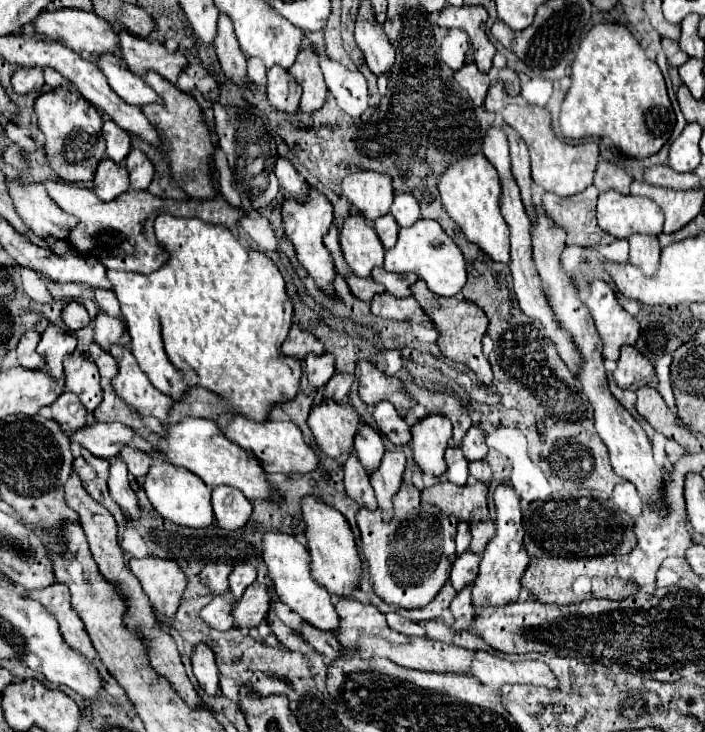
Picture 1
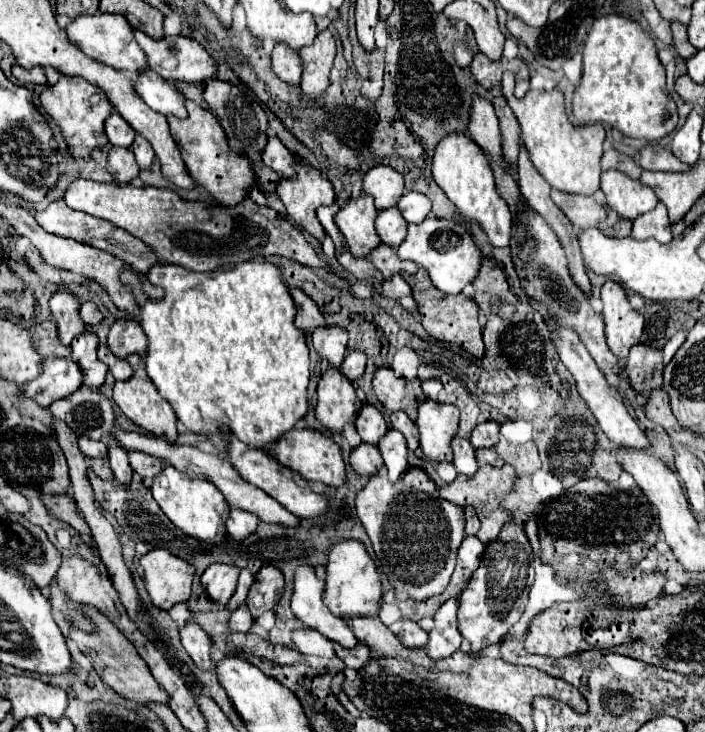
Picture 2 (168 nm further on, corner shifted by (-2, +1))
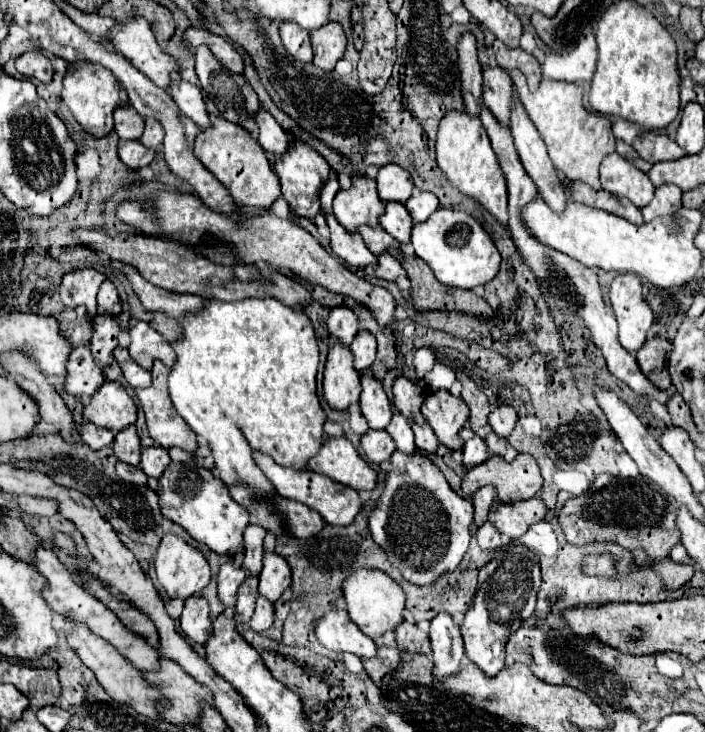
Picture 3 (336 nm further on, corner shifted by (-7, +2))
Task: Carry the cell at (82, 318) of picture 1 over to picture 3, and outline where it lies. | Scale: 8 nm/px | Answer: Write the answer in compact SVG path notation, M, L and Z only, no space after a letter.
M105 280L99 288L97 294L97 302L99 302L99 312L109 312L109 314L119 314L121 312L121 300L117 294L117 288L111 280Z

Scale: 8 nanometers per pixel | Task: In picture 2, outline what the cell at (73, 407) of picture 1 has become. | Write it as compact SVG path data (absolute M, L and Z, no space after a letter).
M82 385L66 399L70 403L70 411L64 421L78 437L104 439L114 429L112 405L100 391Z

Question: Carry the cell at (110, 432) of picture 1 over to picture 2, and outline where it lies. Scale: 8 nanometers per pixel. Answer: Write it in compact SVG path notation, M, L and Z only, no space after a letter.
M114 429L112 431L112 437L116 439L116 443L126 449L126 451L142 451L142 453L148 453L148 455L154 455L158 459L162 459L166 465L172 465L174 469L186 473L188 477L196 477L196 479L206 479L210 483L214 483L220 493L224 495L224 499L228 501L228 505L234 505L234 507L240 507L244 511L250 511L254 513L256 517L260 517L262 521L266 523L280 523L280 525L288 525L288 527L294 527L298 525L298 517L292 515L290 511L286 511L278 501L274 501L272 497L268 497L262 489L246 483L238 473L236 469L228 463L228 459L224 459L222 455L210 455L210 453L202 453L200 449L196 447L186 447L186 445L172 445L166 441L166 437L154 437L154 435L144 435L144 433L138 433L138 431L124 431L124 429Z

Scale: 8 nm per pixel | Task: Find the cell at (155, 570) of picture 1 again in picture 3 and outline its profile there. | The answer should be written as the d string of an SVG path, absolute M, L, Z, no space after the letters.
M169 534L161 540L155 556L159 584L169 598L189 598L199 594L211 580L209 562L183 538Z

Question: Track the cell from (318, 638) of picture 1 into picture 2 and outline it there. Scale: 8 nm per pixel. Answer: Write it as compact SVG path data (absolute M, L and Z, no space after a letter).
M334 643L334 651L336 651L336 657L340 657L352 669L360 669L370 661L370 649L364 643L358 643L356 649L344 649L342 645Z

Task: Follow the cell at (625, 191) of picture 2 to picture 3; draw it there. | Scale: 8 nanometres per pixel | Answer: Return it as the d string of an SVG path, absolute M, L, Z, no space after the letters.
M617 152L605 156L605 160L601 162L601 184L607 192L625 196L639 208L649 204L655 192L649 176L637 170L625 158L617 156Z

